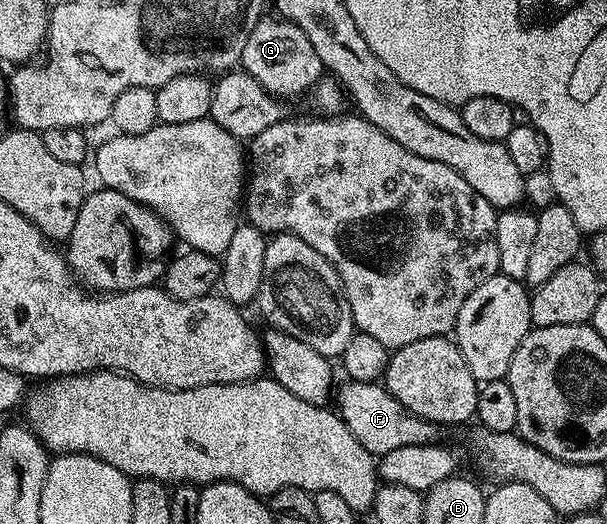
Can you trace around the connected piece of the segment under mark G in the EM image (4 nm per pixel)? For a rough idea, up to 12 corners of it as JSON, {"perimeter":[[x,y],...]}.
{"perimeter":[[258,21],[240,64],[275,98],[302,96],[324,69],[300,26]]}

